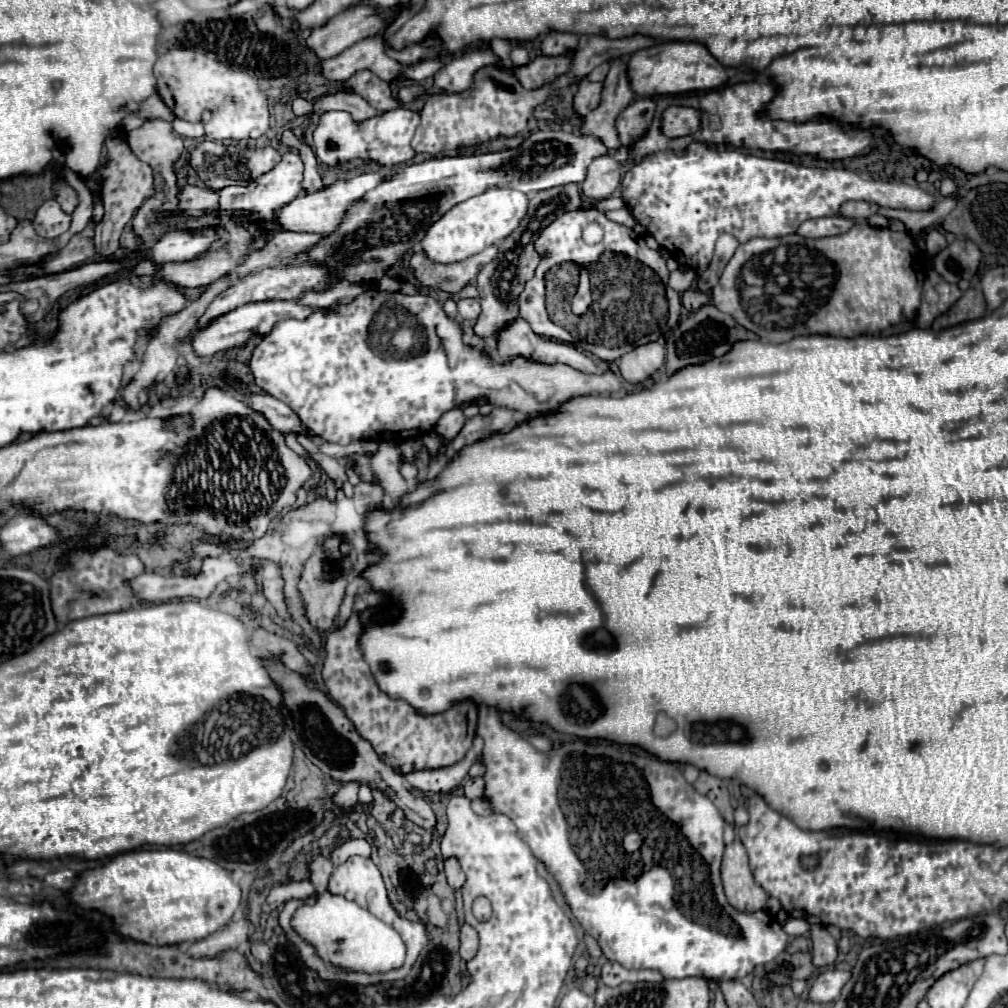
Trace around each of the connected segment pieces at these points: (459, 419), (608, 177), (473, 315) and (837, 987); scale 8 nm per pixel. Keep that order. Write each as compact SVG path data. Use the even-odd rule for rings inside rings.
M452 408L448 412L444 412L436 424L436 432L444 438L444 440L454 440L456 434L460 432L460 428L464 426L466 416L462 412L462 408Z
M598 156L592 160L586 180L582 182L582 192L590 200L602 200L614 194L620 186L620 164L612 156Z
M462 298L458 300L458 314L466 320L476 320L480 316L480 300L478 298Z
M826 970L820 972L808 990L808 998L812 1002L834 1002L840 996L846 980L850 980L850 972L846 970Z

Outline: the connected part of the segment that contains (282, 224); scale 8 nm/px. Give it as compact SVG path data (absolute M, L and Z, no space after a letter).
M372 172L372 174L354 176L350 180L336 180L318 192L298 196L298 200L292 200L290 204L286 204L286 208L280 208L278 212L274 212L274 222L278 224L280 230L290 230L290 232L332 232L338 228L348 206L358 202L358 198L362 198L368 190L372 190L384 178L386 176L380 172Z

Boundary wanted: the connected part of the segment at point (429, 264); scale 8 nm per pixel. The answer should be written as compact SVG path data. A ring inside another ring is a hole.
M490 246L486 248L486 252L480 252L478 256L470 256L470 260L458 264L434 264L434 260L426 260L426 254L418 248L410 258L410 268L422 286L434 286L454 296L478 274L478 266L490 262L494 254L496 254L496 246Z

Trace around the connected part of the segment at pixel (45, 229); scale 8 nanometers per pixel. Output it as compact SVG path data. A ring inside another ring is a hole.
M46 200L34 216L34 230L42 238L56 238L70 228L70 216L56 200Z

